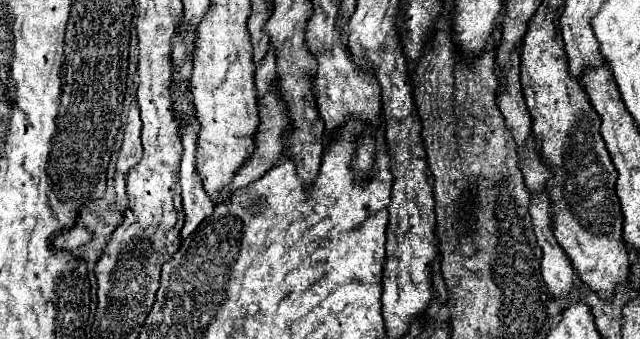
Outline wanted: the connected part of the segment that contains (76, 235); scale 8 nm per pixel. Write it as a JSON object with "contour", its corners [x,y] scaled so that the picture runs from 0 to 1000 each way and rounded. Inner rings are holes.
{"contour":[[[116,667],[97,690],[91,690],[84,702],[84,726],[91,726],[91,737],[119,737],[131,720],[138,720],[144,708],[144,684],[138,673],[128,673],[128,667]]]}

